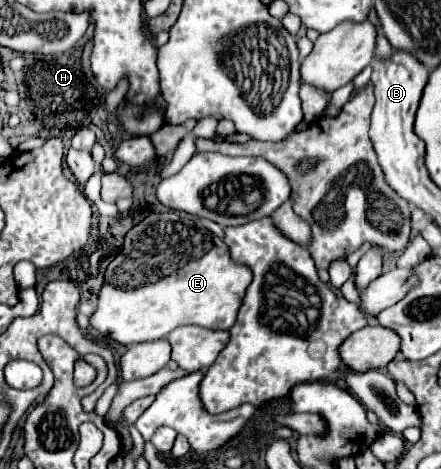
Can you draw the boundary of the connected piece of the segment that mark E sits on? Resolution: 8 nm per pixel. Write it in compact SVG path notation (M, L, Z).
M184 211L150 213L126 233L120 255L114 257L104 271L104 285L98 293L98 305L90 317L90 327L126 347L166 339L168 333L180 325L198 325L204 329L224 331L232 327L232 321L236 321L240 301L250 281L250 269L236 265L230 259L224 241L202 227L198 217Z

